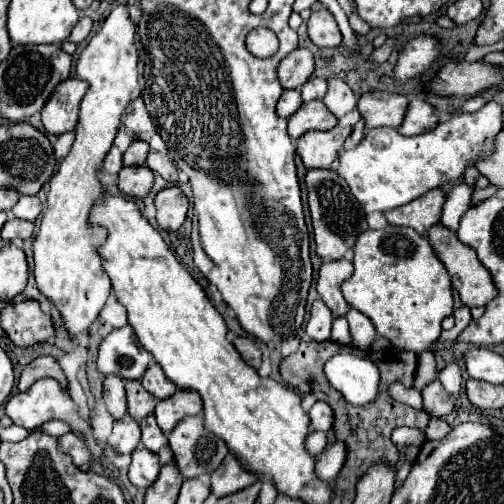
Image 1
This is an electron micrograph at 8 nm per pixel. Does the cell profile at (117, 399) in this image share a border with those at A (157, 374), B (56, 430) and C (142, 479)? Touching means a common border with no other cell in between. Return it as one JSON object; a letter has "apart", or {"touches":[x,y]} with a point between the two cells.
{"A":"apart","B":"apart","C":"apart"}

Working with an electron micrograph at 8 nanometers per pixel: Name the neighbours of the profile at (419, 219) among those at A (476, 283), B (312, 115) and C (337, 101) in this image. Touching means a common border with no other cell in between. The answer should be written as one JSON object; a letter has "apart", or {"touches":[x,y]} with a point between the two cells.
{"A":{"touches":[431,226]},"B":"apart","C":"apart"}

